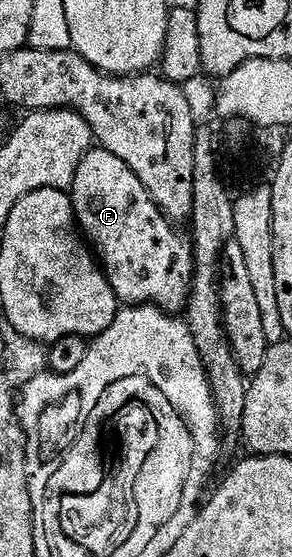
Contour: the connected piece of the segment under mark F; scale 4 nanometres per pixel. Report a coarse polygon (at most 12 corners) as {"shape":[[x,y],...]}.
{"shape":[[121,157],[69,194],[120,304],[182,312],[195,248]]}

